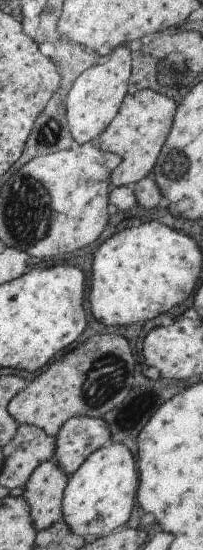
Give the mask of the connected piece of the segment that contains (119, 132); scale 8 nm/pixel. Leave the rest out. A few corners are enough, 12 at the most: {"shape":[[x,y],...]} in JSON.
{"shape":[[126,94],[94,141],[119,156],[110,186],[151,173],[168,134],[174,99]]}

